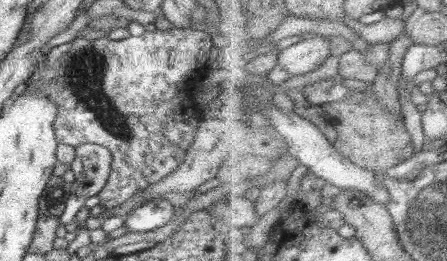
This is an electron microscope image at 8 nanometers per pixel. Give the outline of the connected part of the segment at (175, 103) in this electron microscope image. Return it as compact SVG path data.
M170 28L166 30L156 29L153 32L146 31L144 34L140 36L130 36L127 39L122 40L111 40L108 39L108 37L104 38L97 38L96 40L87 40L86 38L82 37L82 34L78 34L77 37L73 40L70 40L70 42L66 42L65 44L61 44L58 46L53 47L48 54L44 55L44 58L38 62L37 66L37 76L38 80L28 80L28 81L39 81L39 84L41 84L41 91L44 94L47 94L47 97L51 100L52 103L56 104L56 107L58 108L58 114L56 114L56 120L52 123L52 126L54 127L54 134L56 137L56 140L60 144L68 144L68 146L73 146L76 148L79 144L82 143L92 143L92 144L99 144L102 146L105 146L112 155L112 166L111 166L111 175L108 177L107 183L104 185L104 188L97 194L100 198L100 206L105 208L112 208L114 206L118 206L122 204L123 202L126 202L128 198L133 196L134 193L143 191L145 188L151 187L155 182L158 182L158 180L163 179L164 176L167 174L170 174L170 172L175 171L176 168L178 168L178 165L183 161L184 155L186 154L186 151L188 150L188 147L192 144L193 136L195 135L196 129L198 128L197 122L200 121L201 115L205 108L202 105L202 101L196 98L194 95L192 95L191 88L196 85L204 82L204 76L207 66L207 54L208 50L211 49L213 46L213 41L211 40L211 35L209 35L207 32L200 32L200 30L190 30L189 28Z

